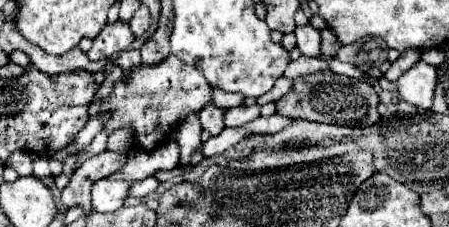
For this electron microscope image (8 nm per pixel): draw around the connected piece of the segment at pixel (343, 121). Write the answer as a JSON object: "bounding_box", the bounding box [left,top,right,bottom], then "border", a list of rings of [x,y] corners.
{"bounding_box":[276,70,380,128],"border":[[[324,70],[324,72],[296,78],[294,88],[276,104],[278,104],[278,114],[290,116],[296,120],[300,118],[300,120],[326,122],[326,124],[336,124],[336,126],[366,128],[366,126],[376,126],[380,122],[378,102],[380,98],[370,88],[370,84]]]}

